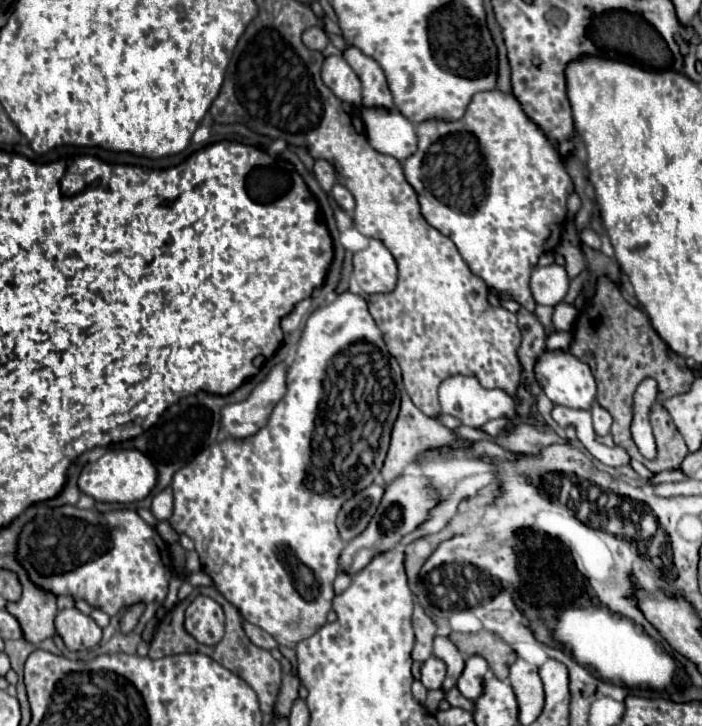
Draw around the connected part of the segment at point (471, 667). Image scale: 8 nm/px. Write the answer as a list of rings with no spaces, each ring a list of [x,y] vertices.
[[[479,655],[467,657],[467,661],[465,661],[465,671],[461,673],[461,677],[459,677],[459,681],[457,681],[459,691],[461,691],[467,699],[477,701],[477,699],[483,695],[483,681],[485,681],[487,671],[489,671],[489,667],[487,667],[485,659],[481,659]]]

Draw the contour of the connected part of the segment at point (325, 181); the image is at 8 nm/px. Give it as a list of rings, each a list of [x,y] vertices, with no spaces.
[[[317,159],[317,161],[315,161],[315,167],[313,167],[313,173],[315,173],[315,179],[321,183],[323,191],[329,193],[331,187],[335,185],[335,173],[333,173],[333,167],[331,167],[325,159]]]

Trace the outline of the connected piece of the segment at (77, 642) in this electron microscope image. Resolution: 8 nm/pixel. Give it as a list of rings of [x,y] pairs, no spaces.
[[[75,607],[59,611],[55,617],[55,629],[63,637],[69,651],[89,649],[101,641],[101,627]]]

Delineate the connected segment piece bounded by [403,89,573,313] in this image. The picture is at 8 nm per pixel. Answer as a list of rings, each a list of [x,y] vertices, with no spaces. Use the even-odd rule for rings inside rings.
[[[499,89],[475,93],[465,115],[457,121],[427,119],[417,123],[417,137],[419,147],[403,161],[403,173],[419,195],[423,219],[457,245],[461,257],[477,277],[535,313],[537,303],[529,291],[531,269],[537,265],[541,253],[553,251],[559,245],[567,217],[567,197],[573,191],[573,181],[551,141],[523,113],[519,101]]]

